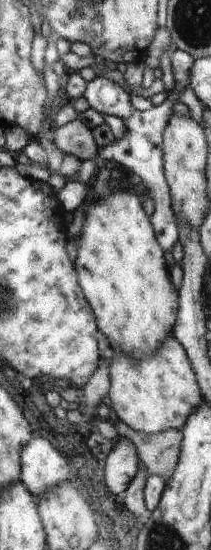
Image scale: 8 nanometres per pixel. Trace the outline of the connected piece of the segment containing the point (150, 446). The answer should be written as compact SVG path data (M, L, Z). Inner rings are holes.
M111 409L108 421L115 425L119 436L125 436L138 449L139 461L149 476L162 475L168 480L174 473L180 455L183 433L181 429L171 429L148 435L130 429L122 423Z

